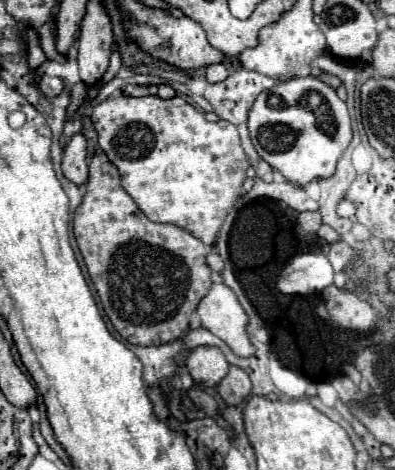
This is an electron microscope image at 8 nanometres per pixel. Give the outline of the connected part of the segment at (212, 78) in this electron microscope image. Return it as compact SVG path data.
M223 63L209 65L209 67L207 67L207 81L209 81L209 83L219 83L219 81L223 81L227 75L229 75L229 71L227 71L227 67L225 67Z

